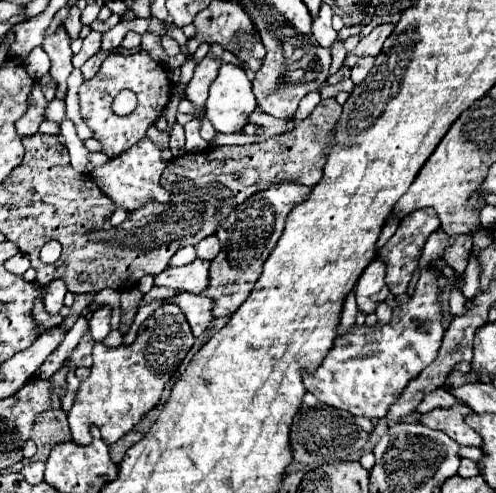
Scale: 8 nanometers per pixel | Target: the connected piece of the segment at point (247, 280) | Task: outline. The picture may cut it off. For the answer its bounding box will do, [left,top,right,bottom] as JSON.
[204,183,310,317]

